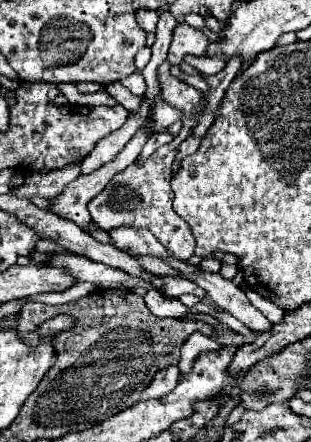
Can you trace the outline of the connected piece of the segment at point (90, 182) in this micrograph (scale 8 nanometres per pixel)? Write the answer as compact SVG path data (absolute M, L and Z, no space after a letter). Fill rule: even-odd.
M141 127L133 137L131 137L131 141L121 149L121 153L113 159L113 161L109 161L109 163L105 163L103 167L99 167L97 171L93 171L91 175L79 175L75 181L71 181L57 197L53 197L53 199L47 199L49 201L49 205L51 205L51 211L53 213L57 213L59 217L65 217L65 219L69 219L69 221L73 221L75 225L79 225L83 231L87 231L95 241L99 241L99 243L109 244L109 234L108 232L103 231L103 229L99 229L97 225L93 225L93 221L91 221L91 217L89 217L89 211L87 211L87 203L95 197L95 195L99 195L103 189L105 189L105 185L117 175L117 173L121 173L123 169L127 169L131 163L135 163L135 159L139 157L139 153L141 153L141 149L143 149L143 145L147 143L147 139L151 137L151 133L153 133L153 129L151 127Z

